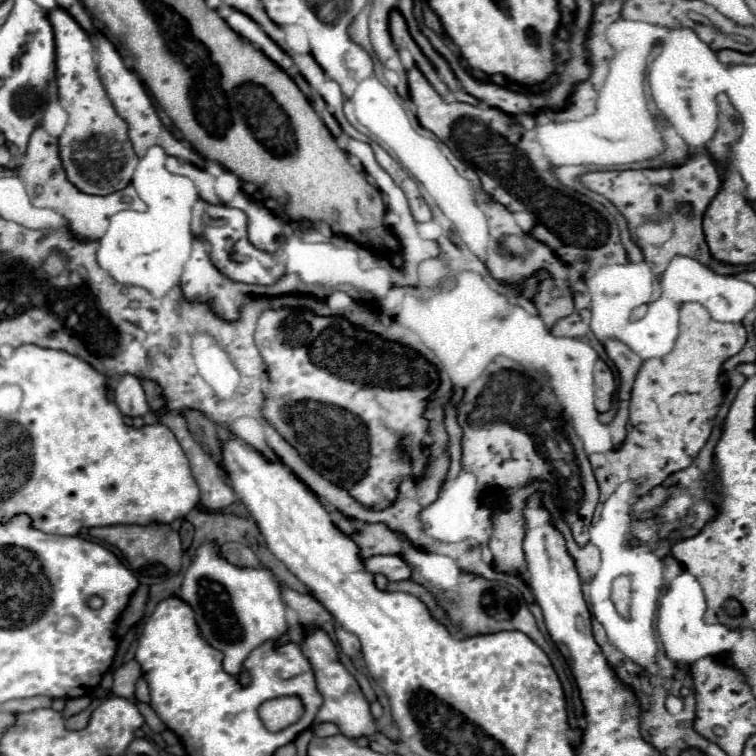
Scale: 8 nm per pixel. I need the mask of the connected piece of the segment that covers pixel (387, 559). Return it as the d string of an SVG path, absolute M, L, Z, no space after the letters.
M377 555L365 559L365 567L373 573L383 573L389 581L407 581L411 579L411 567L399 555Z

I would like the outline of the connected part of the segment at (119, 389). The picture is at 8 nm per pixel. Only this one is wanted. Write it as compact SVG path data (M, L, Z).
M121 375L115 385L115 403L123 415L139 417L149 411L145 391L141 387L139 377L135 375Z

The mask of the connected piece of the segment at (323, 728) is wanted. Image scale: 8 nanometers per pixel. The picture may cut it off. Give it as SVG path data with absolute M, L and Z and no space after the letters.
M321 723L321 725L313 727L315 737L331 737L331 735L337 735L337 733L339 733L339 727L333 725L333 723Z

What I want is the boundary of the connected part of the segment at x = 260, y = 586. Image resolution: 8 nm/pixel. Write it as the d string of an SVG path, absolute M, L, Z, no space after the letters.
M207 541L197 547L191 565L185 571L183 585L181 585L181 597L195 609L199 629L203 637L209 641L209 645L217 647L219 651L225 653L223 667L229 673L239 673L241 663L253 651L253 647L259 647L265 639L279 639L287 631L287 621L285 621L285 603L281 601L281 591L279 585L267 567L237 567L229 563L221 555L221 547L213 541Z

